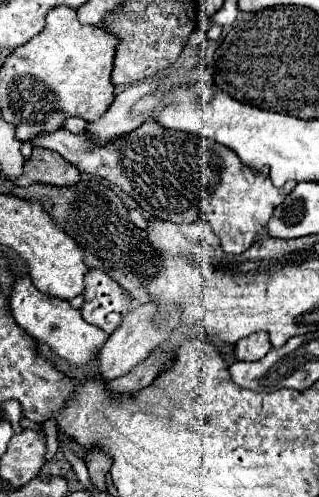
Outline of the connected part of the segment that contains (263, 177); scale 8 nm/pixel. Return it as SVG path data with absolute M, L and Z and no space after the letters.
M146 121L134 131L120 135L120 139L112 139L112 143L92 147L90 151L88 143L92 143L92 135L74 135L66 129L34 137L32 143L58 151L68 163L76 165L80 173L96 175L118 185L152 217L172 223L206 221L220 237L226 253L248 249L274 209L296 187L296 181L288 181L278 189L272 185L268 171L244 165L232 149L202 135L168 131L156 121Z

